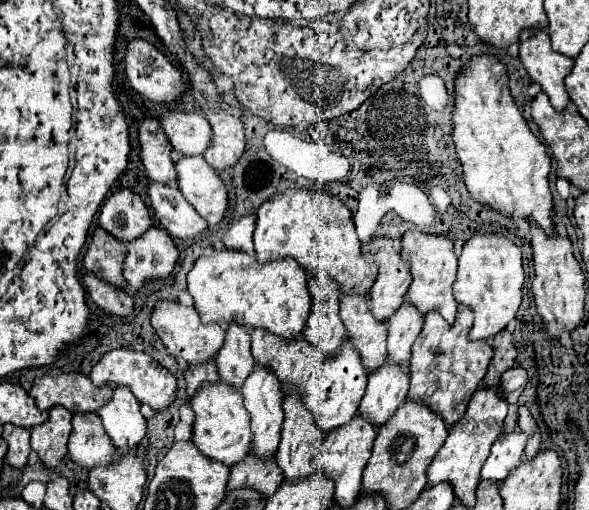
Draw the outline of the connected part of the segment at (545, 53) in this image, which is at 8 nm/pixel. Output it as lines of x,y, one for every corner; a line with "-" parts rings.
525,28
519,36
519,58
533,82
541,84
541,90
549,96
553,108
559,112
567,106
569,96
565,92
563,78
569,74
573,60
565,54
553,52
547,30

